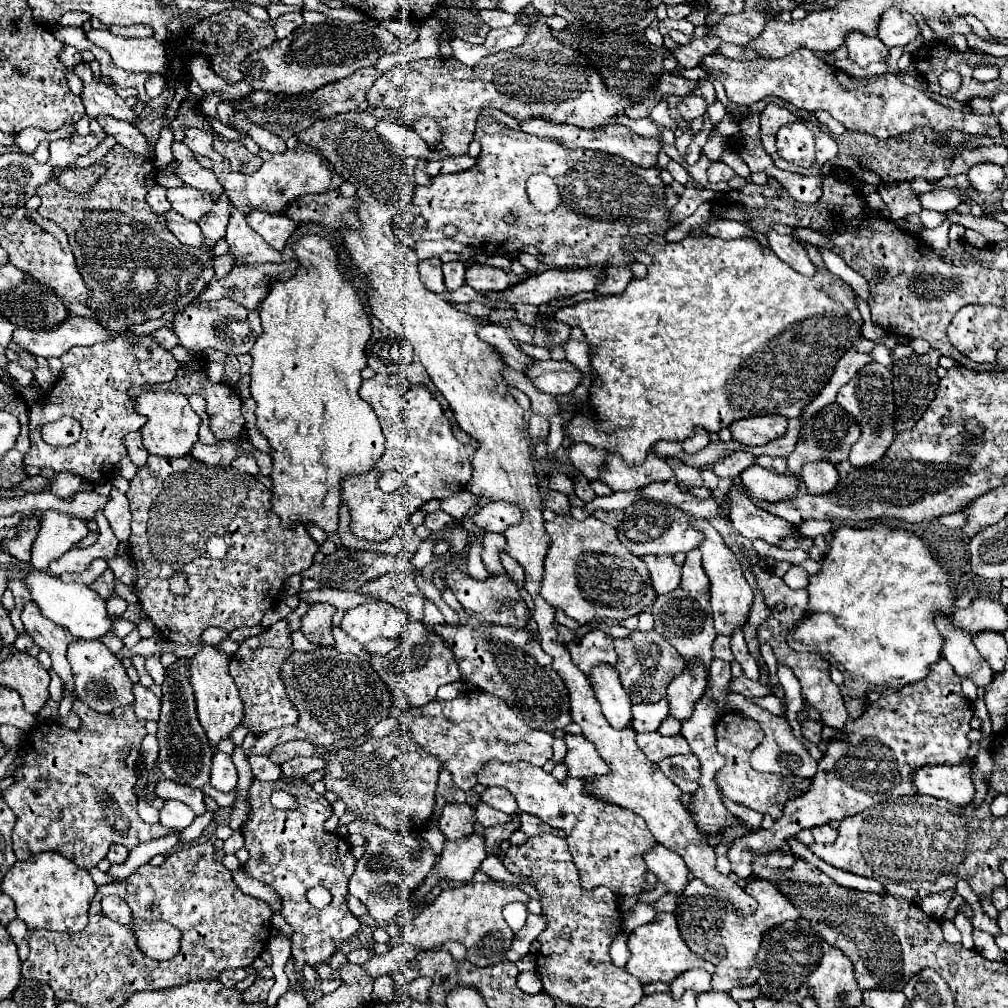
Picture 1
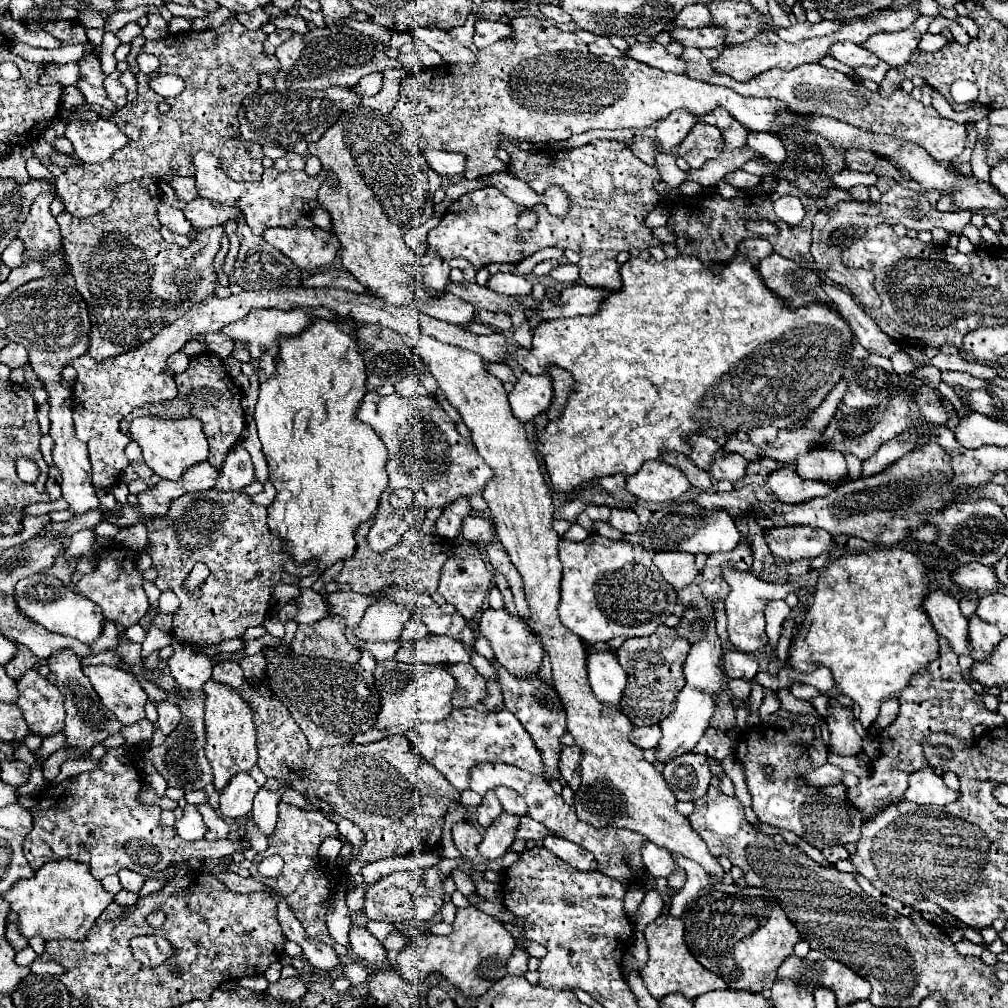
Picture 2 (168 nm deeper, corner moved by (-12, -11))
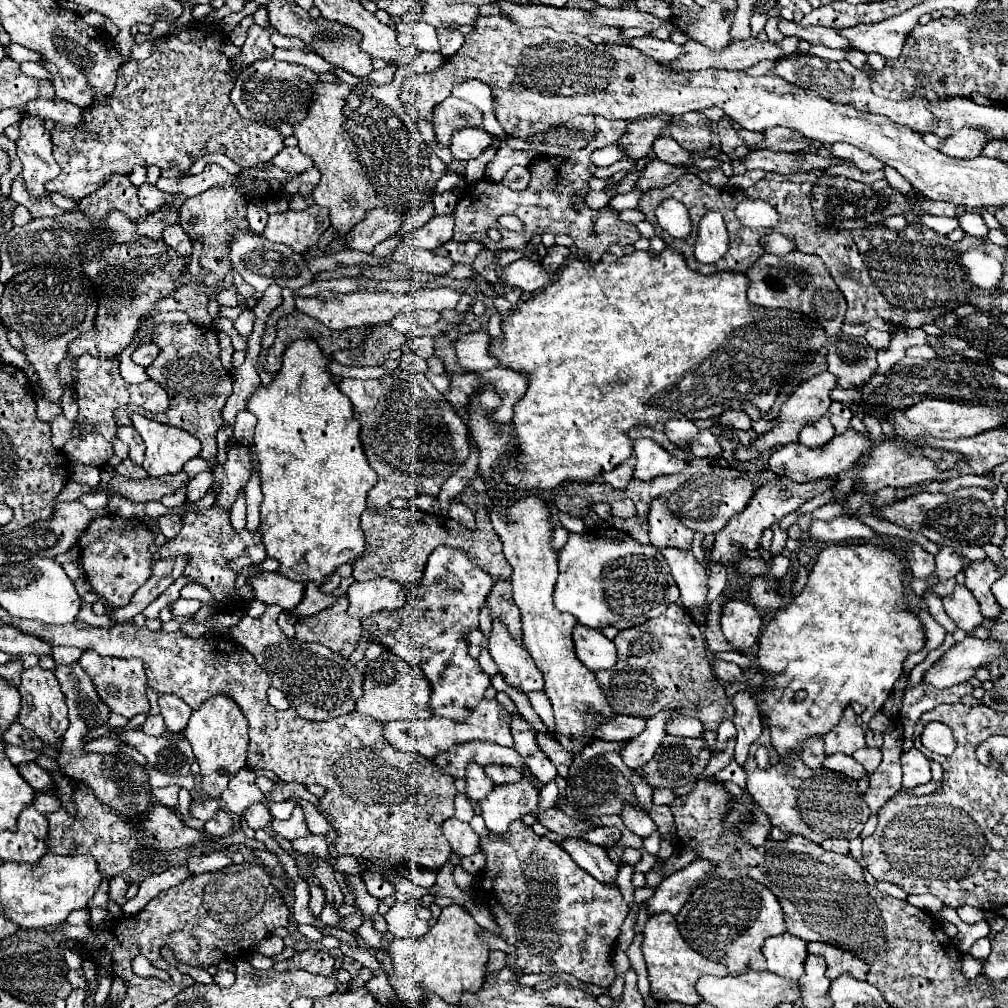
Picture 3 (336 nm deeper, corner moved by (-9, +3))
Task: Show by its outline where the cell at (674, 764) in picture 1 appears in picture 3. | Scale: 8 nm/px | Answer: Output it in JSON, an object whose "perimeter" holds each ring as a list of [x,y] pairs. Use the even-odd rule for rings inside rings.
{"perimeter":[[[665,736],[653,760],[643,766],[645,780],[653,788],[679,788],[697,780],[711,758],[705,740]]]}

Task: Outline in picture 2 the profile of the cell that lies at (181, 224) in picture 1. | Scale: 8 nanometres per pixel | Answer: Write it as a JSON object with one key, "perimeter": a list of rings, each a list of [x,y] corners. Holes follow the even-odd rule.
{"perimeter":[[[160,202],[156,206],[156,216],[158,216],[158,222],[162,226],[166,226],[168,230],[184,234],[184,236],[196,236],[196,232],[192,230],[192,224],[186,222],[186,216],[182,214],[182,210],[176,210],[176,208]]]}

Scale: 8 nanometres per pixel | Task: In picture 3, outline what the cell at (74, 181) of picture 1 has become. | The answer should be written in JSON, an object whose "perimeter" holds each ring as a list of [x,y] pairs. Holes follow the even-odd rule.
{"perimeter":[[[211,22],[189,24],[189,30],[171,34],[169,38],[155,42],[153,54],[143,61],[129,60],[119,68],[119,78],[115,90],[111,92],[111,102],[107,106],[89,106],[83,116],[85,122],[79,128],[69,128],[57,124],[51,130],[53,156],[61,166],[61,174],[45,184],[49,192],[59,192],[73,200],[83,200],[97,192],[113,174],[129,174],[135,166],[159,166],[163,170],[187,172],[197,158],[205,154],[225,154],[241,168],[251,168],[261,162],[269,162],[277,152],[281,152],[283,136],[277,128],[265,124],[243,120],[229,100],[229,92],[235,84],[231,76],[231,58],[227,58],[221,48],[227,38]]]}

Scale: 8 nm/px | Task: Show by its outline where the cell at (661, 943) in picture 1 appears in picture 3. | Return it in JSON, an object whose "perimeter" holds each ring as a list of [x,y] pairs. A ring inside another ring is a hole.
{"perimeter":[[[659,912],[659,914],[651,914],[647,924],[645,924],[645,938],[643,938],[643,956],[647,962],[647,974],[649,974],[649,982],[651,982],[651,992],[657,1000],[663,1002],[681,1002],[681,1004],[689,1004],[695,1006],[699,1004],[699,996],[695,992],[695,982],[705,976],[705,974],[713,974],[713,976],[727,976],[729,970],[723,964],[713,964],[711,960],[705,960],[705,956],[693,952],[693,948],[689,948],[689,944],[685,944],[685,940],[681,940],[681,934],[677,932],[677,924],[675,924],[675,916],[669,912]]]}

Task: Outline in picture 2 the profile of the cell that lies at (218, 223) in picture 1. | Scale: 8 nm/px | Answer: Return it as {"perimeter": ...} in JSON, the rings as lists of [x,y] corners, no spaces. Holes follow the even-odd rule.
{"perimeter":[[[142,178],[116,186],[110,208],[96,216],[76,218],[64,212],[56,218],[60,224],[62,248],[68,254],[70,274],[76,280],[76,290],[88,304],[92,328],[86,354],[96,362],[104,362],[140,346],[162,330],[162,326],[184,316],[196,302],[214,294],[214,256],[220,250],[224,228],[216,226],[210,228],[208,234],[200,232],[188,248],[180,248],[160,236],[156,202],[160,202],[158,180]],[[148,268],[162,268],[162,282],[156,282],[156,276],[152,282],[152,270]],[[120,270],[132,270],[132,282],[128,282],[130,290],[120,290]],[[148,284],[162,286],[150,290]]]}

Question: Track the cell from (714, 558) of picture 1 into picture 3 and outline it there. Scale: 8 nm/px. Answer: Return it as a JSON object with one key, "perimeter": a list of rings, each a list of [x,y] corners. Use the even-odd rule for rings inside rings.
{"perimeter":[[[729,598],[725,604],[723,604],[723,610],[721,610],[721,628],[723,628],[723,634],[725,638],[739,650],[747,650],[755,644],[759,632],[761,632],[761,614],[759,610],[741,600],[741,598]]]}

